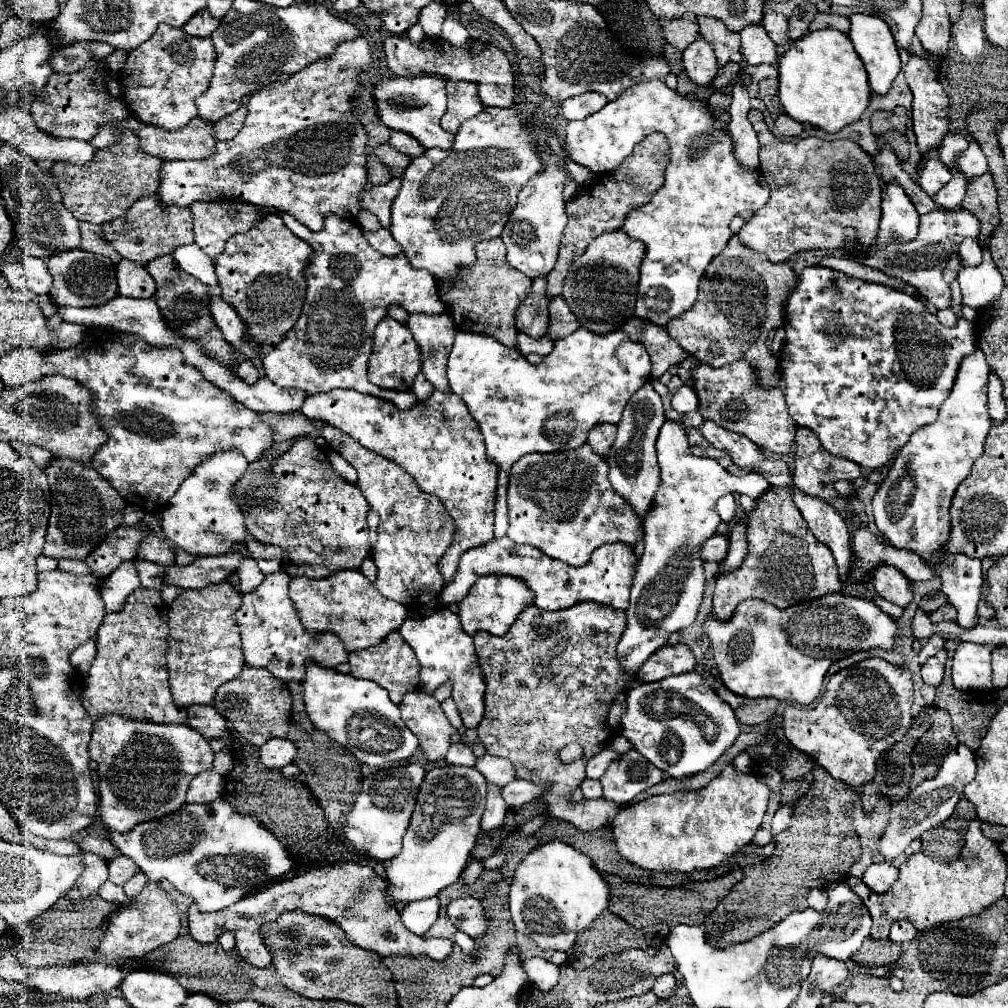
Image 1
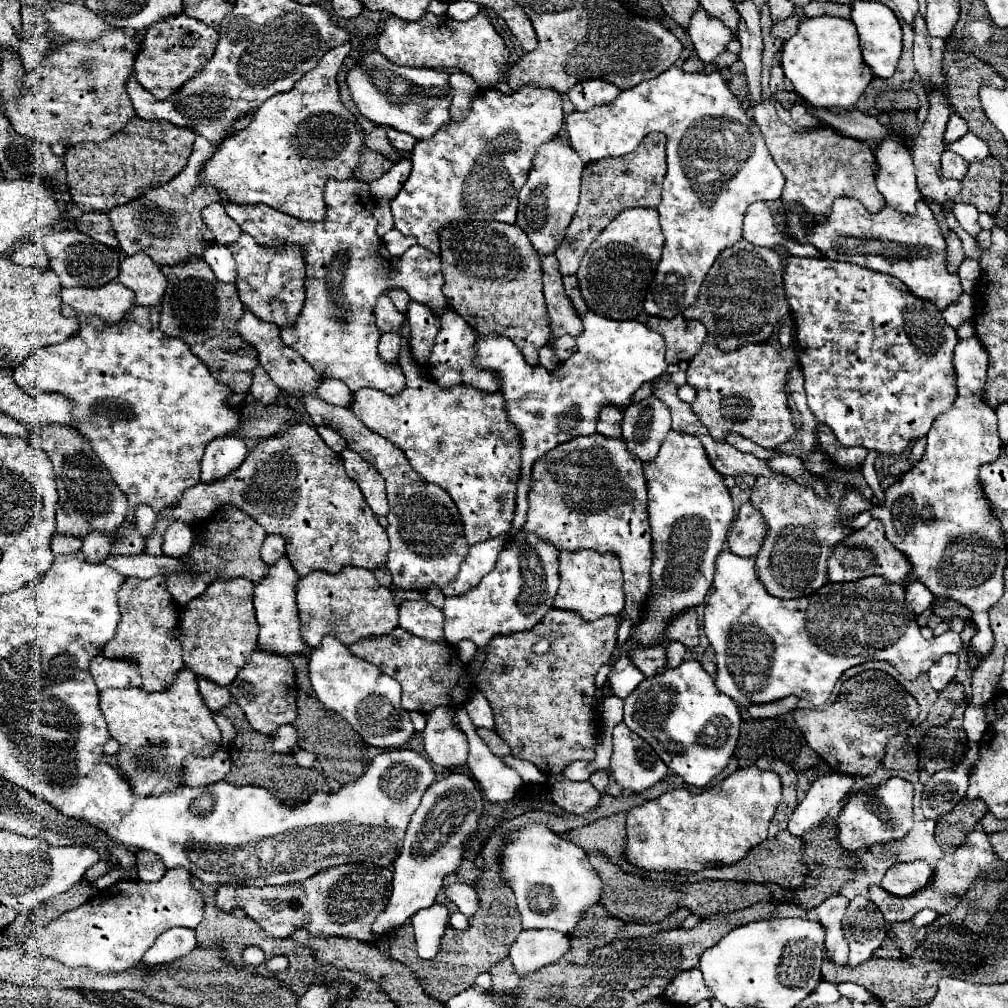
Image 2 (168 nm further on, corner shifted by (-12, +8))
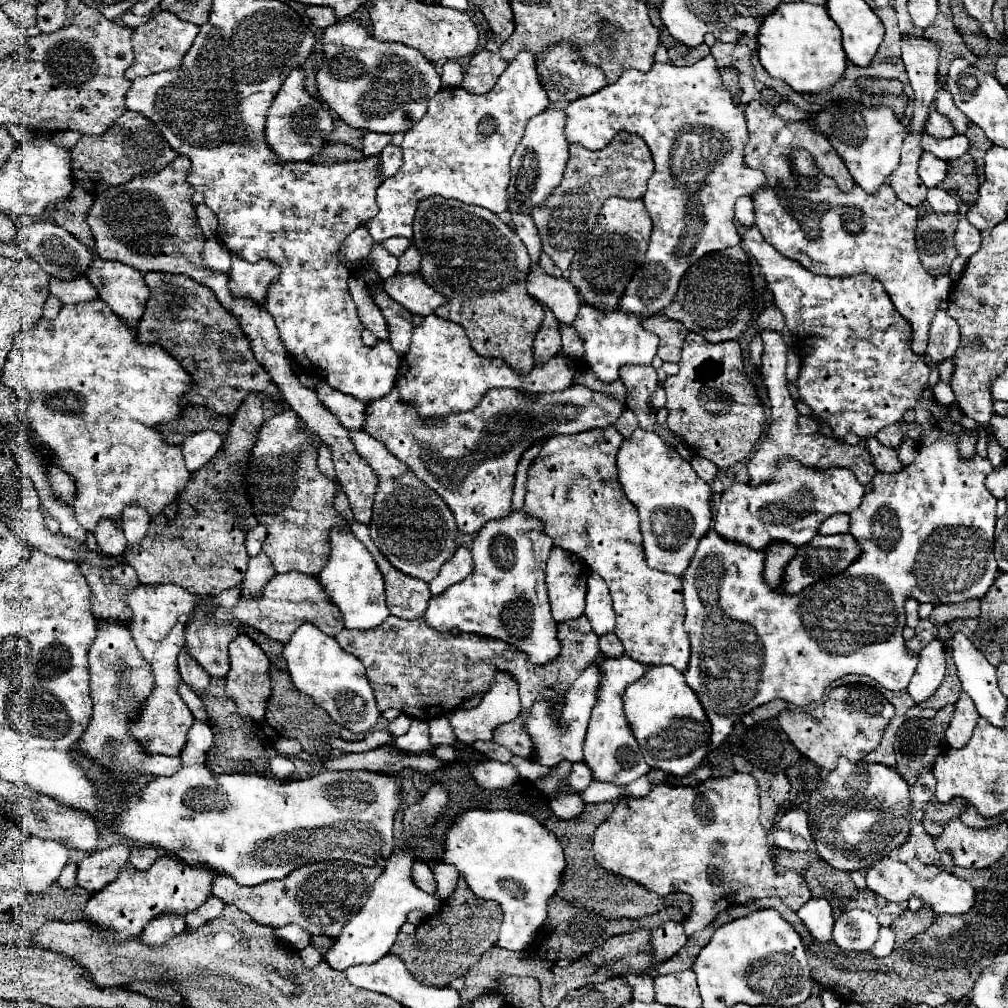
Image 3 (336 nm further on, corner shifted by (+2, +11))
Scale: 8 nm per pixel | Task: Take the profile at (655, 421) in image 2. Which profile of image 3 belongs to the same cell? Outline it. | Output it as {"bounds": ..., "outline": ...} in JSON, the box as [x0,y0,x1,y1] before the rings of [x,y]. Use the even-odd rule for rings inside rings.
{"bounds":[614,408,638,438],"outline":[[[626,408],[626,410],[622,412],[622,416],[614,422],[614,426],[618,428],[618,432],[620,432],[624,438],[630,438],[632,432],[638,428],[638,420],[636,420],[634,412],[630,412],[630,408]]]}

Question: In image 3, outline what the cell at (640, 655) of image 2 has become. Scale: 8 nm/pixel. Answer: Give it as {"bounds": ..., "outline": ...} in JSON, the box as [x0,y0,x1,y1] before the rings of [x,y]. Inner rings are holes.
{"bounds":[600,632,624,658],"outline":[[[614,632],[610,634],[604,634],[600,636],[600,650],[606,658],[618,658],[624,654],[624,648],[622,648],[622,642],[618,640],[618,636]]]}

